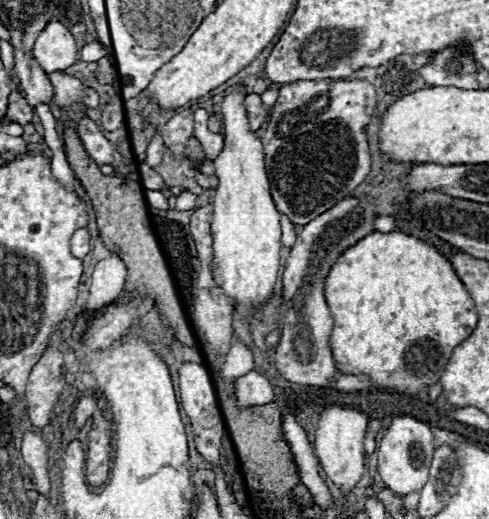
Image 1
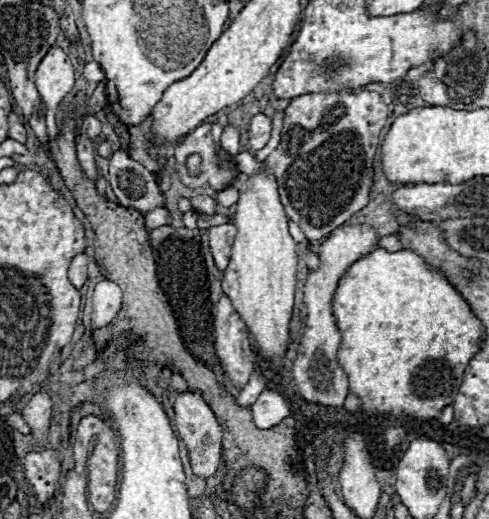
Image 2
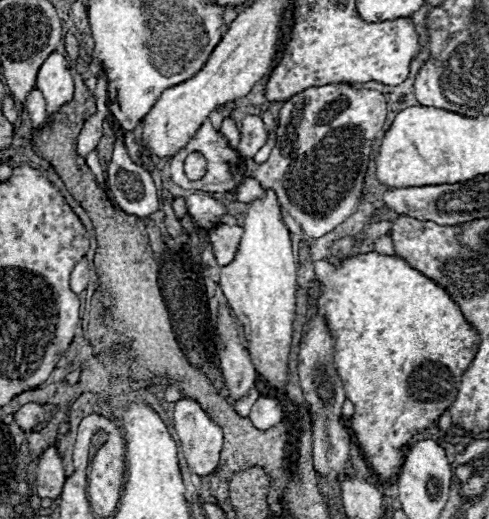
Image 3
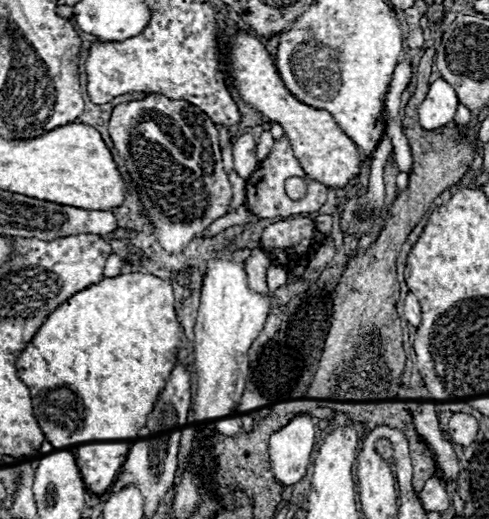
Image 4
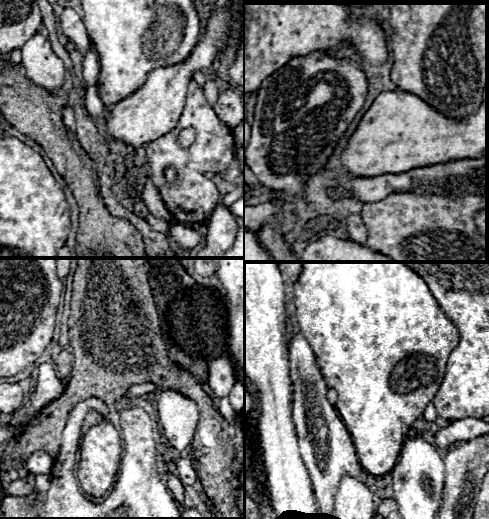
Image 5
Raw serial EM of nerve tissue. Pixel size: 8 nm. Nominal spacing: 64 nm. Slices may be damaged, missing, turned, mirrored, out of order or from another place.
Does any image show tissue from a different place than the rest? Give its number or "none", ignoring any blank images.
none

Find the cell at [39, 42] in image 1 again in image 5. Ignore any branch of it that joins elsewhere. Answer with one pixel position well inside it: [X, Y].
[44, 67]

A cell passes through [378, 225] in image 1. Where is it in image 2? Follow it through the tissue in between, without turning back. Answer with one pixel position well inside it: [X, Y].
[391, 244]

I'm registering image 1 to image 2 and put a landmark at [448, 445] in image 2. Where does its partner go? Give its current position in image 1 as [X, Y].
[433, 431]

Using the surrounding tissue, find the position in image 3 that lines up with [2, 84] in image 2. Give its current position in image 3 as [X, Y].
[2, 84]

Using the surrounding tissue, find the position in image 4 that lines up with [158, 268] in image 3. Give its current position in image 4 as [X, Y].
[334, 294]

